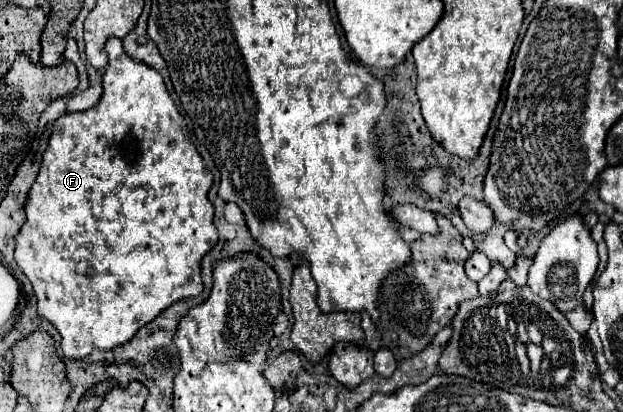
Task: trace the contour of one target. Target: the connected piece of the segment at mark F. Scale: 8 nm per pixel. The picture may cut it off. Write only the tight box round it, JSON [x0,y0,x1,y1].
[16,39,218,359]

